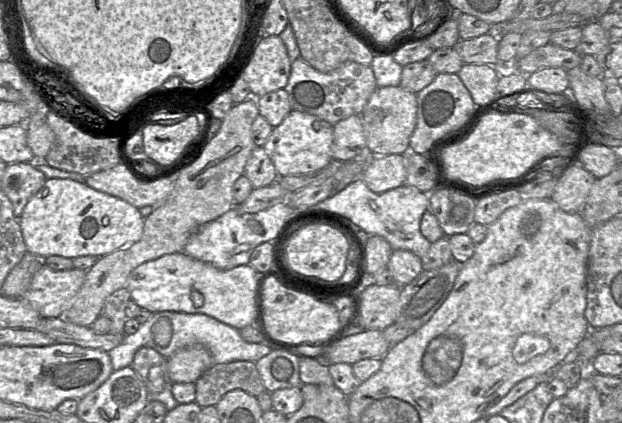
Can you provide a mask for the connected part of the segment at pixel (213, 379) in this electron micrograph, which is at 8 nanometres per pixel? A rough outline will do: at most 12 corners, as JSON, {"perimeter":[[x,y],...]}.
{"perimeter":[[254,362],[216,364],[195,384],[195,402],[215,406],[229,391],[266,391]]}

